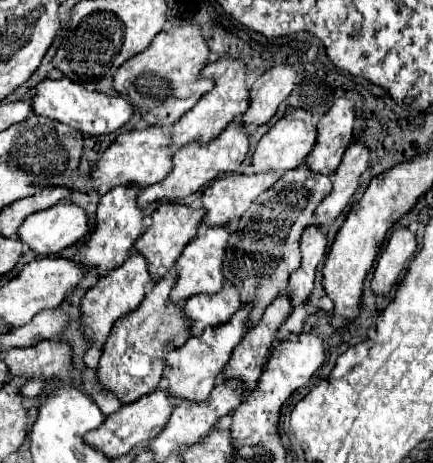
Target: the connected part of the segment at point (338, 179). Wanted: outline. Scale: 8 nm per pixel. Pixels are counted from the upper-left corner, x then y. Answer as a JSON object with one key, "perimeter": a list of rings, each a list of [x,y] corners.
{"perimeter":[[[355,141],[349,145],[339,169],[335,169],[335,173],[331,175],[331,181],[333,181],[331,193],[317,207],[315,225],[327,227],[347,207],[353,193],[359,189],[361,175],[369,167],[369,153],[371,149],[361,141]]]}

